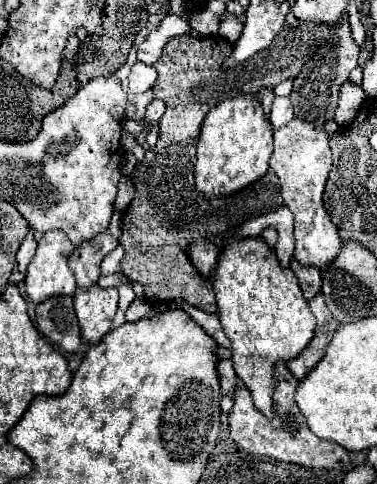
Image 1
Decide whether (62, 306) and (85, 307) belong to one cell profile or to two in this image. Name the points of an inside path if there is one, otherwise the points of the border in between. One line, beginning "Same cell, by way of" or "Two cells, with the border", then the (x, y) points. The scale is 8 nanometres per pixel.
Two cells, with the border (73, 295), (73, 307), (76, 311), (76, 316), (78, 317), (78, 324), (80, 325), (80, 336), (82, 337), (83, 342)

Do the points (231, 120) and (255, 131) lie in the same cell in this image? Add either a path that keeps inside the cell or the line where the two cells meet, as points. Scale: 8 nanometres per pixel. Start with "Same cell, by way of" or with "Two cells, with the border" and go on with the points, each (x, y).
Same cell, by way of (240, 130)

